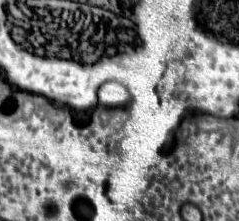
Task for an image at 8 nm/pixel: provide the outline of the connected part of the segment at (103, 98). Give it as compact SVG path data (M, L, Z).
M106 82L98 90L98 104L104 108L118 108L130 100L128 90L118 82Z

